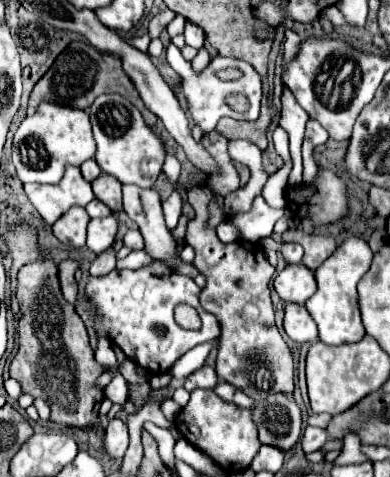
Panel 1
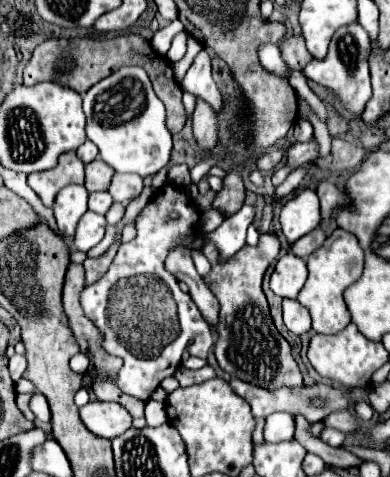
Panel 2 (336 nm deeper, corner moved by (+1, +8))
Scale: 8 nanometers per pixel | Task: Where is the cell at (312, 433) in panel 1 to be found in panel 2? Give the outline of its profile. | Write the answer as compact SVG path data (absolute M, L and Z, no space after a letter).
M326 428L324 432L322 432L322 440L326 442L326 444L330 444L330 446L342 446L344 444L344 440L346 440L346 436L342 434L342 432L338 432L338 430L332 430L332 428Z

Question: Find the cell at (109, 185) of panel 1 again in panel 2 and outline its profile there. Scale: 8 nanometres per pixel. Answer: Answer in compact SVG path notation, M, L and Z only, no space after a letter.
M94 160L90 164L86 164L86 188L88 192L98 192L98 190L106 190L110 186L110 180L114 176L114 170L102 162L102 160Z

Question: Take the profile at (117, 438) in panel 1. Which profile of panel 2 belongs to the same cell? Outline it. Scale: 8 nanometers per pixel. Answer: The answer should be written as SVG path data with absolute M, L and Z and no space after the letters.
M100 400L82 406L80 420L92 434L108 440L124 434L132 426L132 416L126 412L124 406L116 402L100 402Z

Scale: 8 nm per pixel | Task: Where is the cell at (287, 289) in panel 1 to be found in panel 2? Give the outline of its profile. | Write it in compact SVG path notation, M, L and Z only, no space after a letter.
M288 252L276 262L276 268L270 278L270 288L280 298L296 298L306 282L306 276L308 276L306 262Z

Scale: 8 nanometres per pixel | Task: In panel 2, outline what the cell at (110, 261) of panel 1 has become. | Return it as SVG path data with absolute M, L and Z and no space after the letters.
M114 202L106 213L106 221L108 225L115 225L116 222L122 220L125 214L125 206L122 203Z

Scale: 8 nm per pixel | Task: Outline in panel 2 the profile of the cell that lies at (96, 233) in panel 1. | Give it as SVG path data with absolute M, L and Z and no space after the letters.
M88 210L80 218L80 224L76 226L74 246L82 252L88 252L90 248L94 248L104 238L104 228L106 228L106 218Z

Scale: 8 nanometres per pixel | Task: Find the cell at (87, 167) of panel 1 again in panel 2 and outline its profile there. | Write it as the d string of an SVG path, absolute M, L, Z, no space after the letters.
M86 140L76 152L78 152L78 158L80 158L82 162L86 162L86 164L98 158L98 148L96 148L96 144L92 144L90 140Z

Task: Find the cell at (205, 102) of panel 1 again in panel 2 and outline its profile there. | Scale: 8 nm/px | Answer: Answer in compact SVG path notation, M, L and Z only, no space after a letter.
M180 32L180 34L172 40L172 46L170 46L166 58L168 58L170 62L178 62L178 60L182 60L184 52L186 52L186 32Z

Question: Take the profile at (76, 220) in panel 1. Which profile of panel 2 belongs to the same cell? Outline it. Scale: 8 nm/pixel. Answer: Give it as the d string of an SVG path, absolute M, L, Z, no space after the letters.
M68 184L68 186L64 186L58 192L52 210L54 210L56 222L58 222L58 230L60 230L60 234L64 238L72 238L74 236L78 220L88 210L86 202L88 202L88 190L86 190L86 186Z

